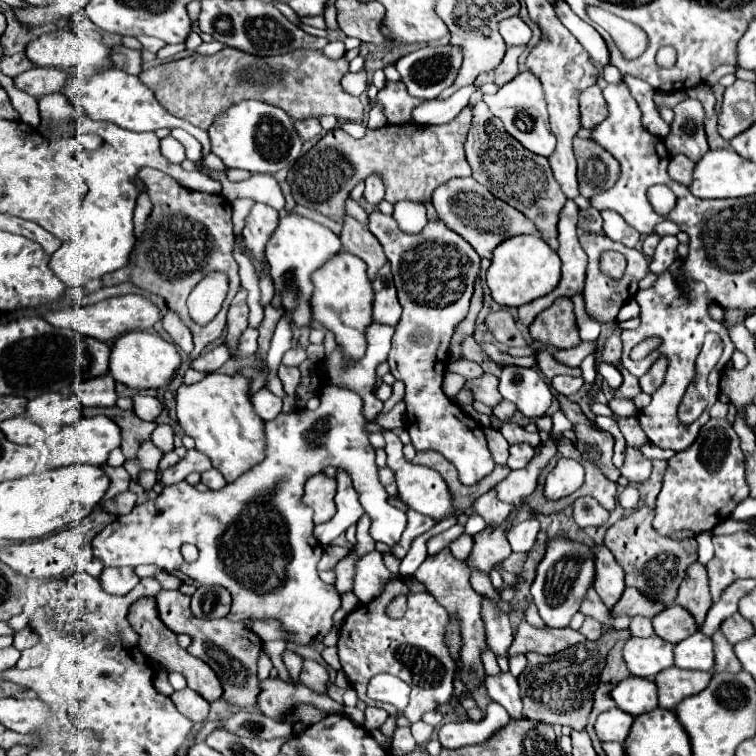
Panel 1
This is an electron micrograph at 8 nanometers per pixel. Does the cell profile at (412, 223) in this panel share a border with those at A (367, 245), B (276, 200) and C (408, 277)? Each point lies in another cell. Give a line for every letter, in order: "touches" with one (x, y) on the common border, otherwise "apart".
A: apart
B: apart
C: touches (405, 231)

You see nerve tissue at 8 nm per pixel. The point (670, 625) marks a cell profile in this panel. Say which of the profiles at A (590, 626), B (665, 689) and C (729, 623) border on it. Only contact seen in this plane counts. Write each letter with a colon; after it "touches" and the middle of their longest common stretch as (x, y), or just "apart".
A: apart
B: apart
C: apart

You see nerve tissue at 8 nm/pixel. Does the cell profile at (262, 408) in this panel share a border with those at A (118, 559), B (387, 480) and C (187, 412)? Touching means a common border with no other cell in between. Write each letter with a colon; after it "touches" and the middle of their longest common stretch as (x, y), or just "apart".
A: touches (274, 418)
B: apart
C: touches (254, 409)

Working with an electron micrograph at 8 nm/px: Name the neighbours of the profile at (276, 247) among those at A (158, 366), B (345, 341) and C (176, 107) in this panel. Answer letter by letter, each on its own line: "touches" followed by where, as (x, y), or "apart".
A: apart
B: touches (311, 281)
C: apart

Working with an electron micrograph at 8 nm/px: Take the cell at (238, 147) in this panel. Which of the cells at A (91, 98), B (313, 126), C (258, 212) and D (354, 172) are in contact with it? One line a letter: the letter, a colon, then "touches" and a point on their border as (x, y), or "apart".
A: touches (209, 141)
B: touches (297, 131)
C: apart
D: touches (294, 163)

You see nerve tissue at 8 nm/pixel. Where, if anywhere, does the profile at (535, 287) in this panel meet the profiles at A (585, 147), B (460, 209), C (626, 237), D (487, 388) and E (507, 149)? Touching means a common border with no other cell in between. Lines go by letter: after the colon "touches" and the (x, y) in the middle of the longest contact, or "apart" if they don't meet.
A: apart
B: touches (511, 237)
C: apart
D: apart
E: touches (547, 243)

